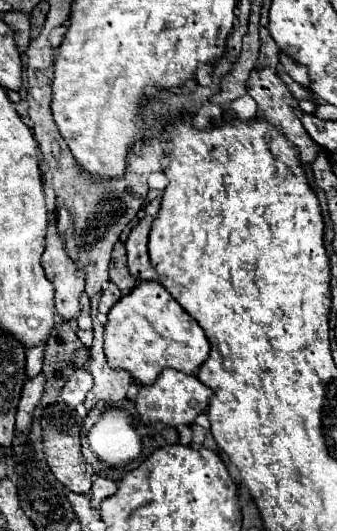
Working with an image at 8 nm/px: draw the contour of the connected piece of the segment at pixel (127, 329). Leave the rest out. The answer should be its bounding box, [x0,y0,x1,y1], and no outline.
[105,281,209,385]

